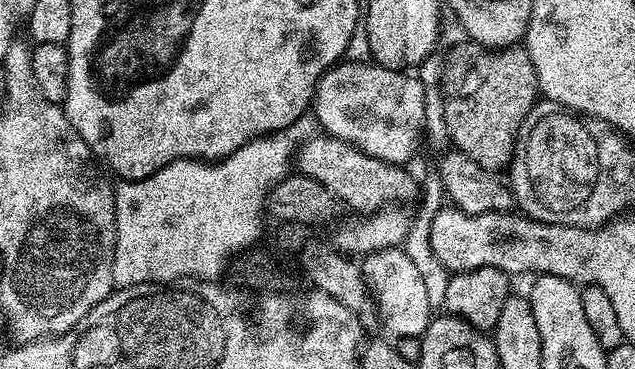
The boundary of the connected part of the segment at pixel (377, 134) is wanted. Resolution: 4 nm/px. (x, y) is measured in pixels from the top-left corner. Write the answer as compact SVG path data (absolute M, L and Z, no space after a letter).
M339 61L318 78L312 115L333 139L348 141L385 163L406 165L424 135L425 91L417 74L393 71L373 61Z

